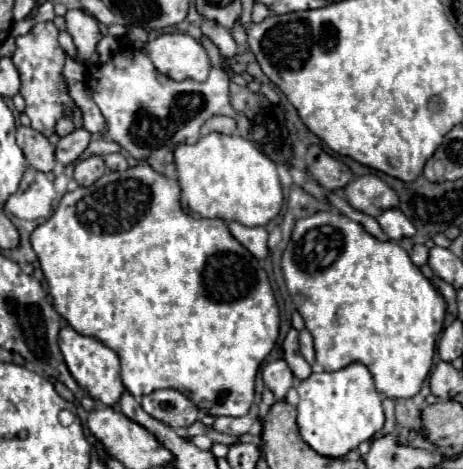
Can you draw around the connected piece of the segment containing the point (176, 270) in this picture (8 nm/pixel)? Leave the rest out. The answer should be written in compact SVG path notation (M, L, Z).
M138 163L136 167L126 169L124 175L106 173L94 185L78 187L76 191L66 193L54 215L32 231L30 241L38 255L44 277L48 279L48 293L54 297L54 309L78 333L96 337L106 347L118 353L122 365L122 383L132 395L142 397L158 389L176 389L184 395L192 395L196 407L212 417L220 415L242 417L250 411L250 405L254 401L254 381L258 367L264 361L264 357L272 351L278 339L280 309L274 299L274 291L270 287L266 271L260 267L258 259L230 235L228 225L222 219L194 219L182 211L178 181L154 171L148 163Z

